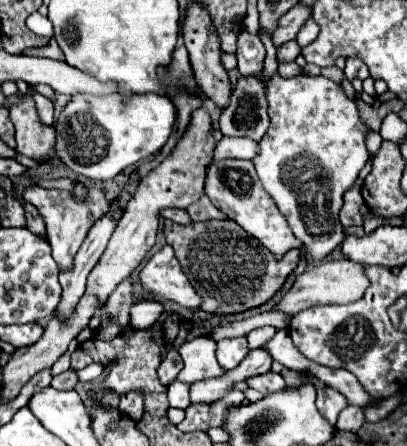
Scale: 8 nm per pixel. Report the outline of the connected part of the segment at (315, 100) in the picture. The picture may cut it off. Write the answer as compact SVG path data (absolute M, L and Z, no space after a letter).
M257 72L255 78L265 80L265 96L271 116L271 126L263 136L263 140L259 142L261 152L253 160L255 170L265 190L275 198L277 208L287 218L293 234L307 248L307 256L311 260L323 260L345 238L343 226L339 222L339 210L343 204L345 190L355 184L359 172L369 160L369 150L365 144L369 126L359 118L355 100L351 100L339 84L335 84L325 76L313 78L307 74L299 74L293 78L281 78L279 74L273 74L271 78L265 78L263 72Z

